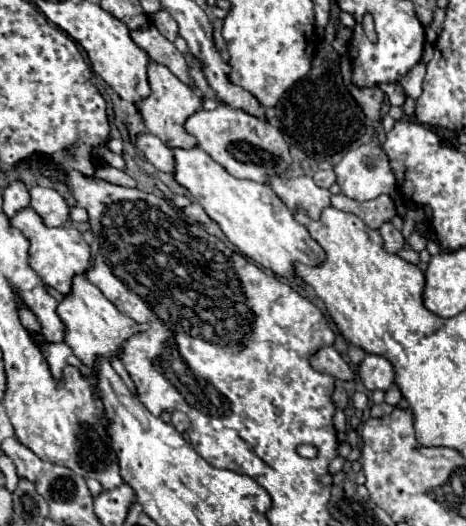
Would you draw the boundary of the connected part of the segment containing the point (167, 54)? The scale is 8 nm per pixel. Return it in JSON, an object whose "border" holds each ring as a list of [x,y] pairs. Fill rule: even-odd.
{"border":[[[146,23],[138,29],[132,29],[130,37],[138,47],[142,47],[148,53],[148,57],[152,61],[156,61],[160,65],[166,65],[182,83],[192,85],[184,55],[152,23]]]}

